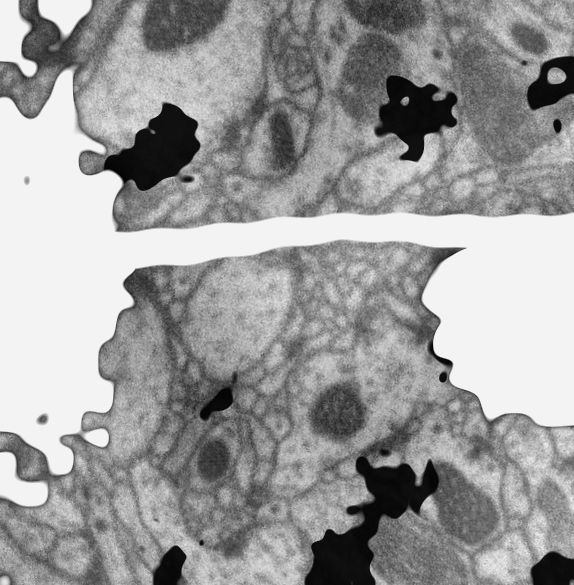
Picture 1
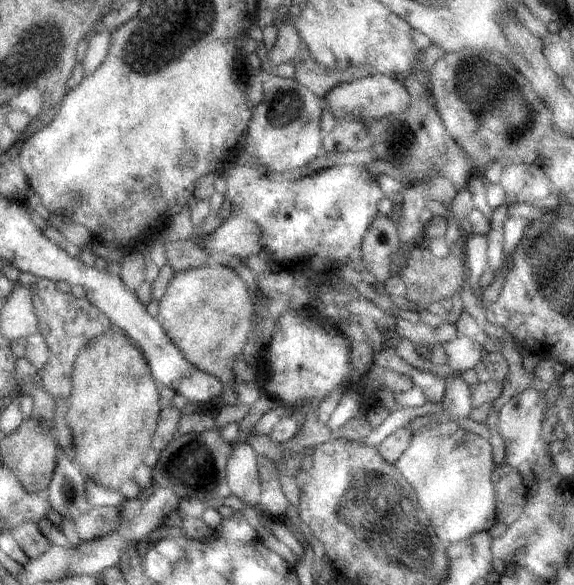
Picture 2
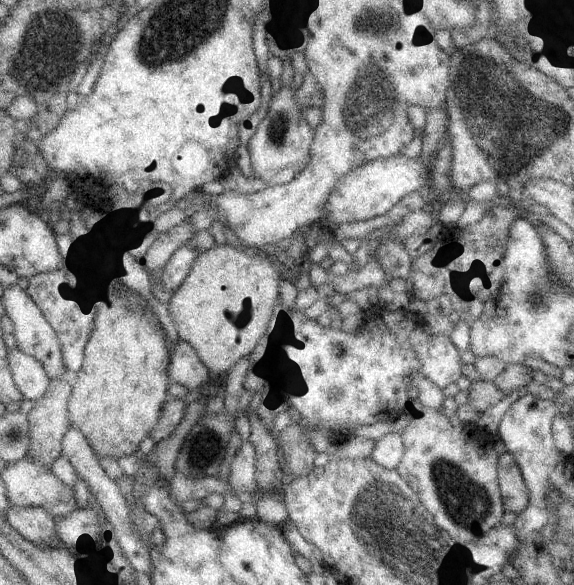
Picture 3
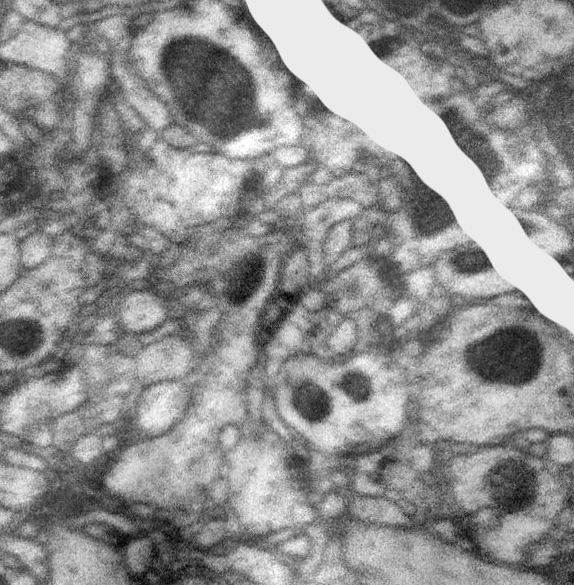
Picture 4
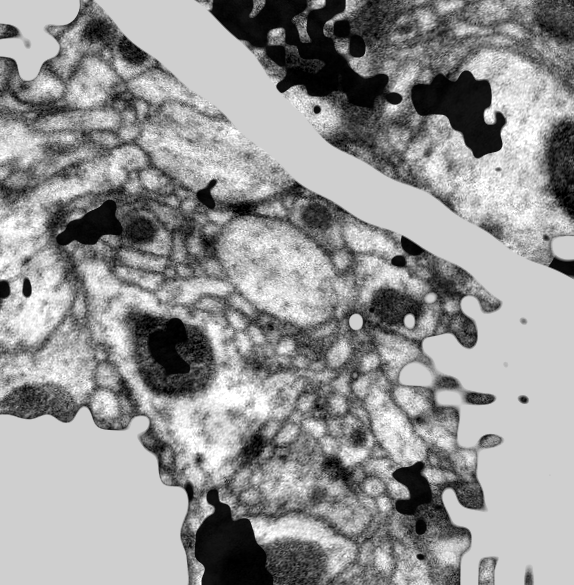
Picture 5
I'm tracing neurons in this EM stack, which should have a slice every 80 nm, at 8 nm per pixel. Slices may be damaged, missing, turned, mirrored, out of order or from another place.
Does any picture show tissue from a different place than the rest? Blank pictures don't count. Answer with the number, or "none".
4

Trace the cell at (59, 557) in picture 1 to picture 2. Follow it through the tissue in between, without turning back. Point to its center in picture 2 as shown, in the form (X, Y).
(97, 522)

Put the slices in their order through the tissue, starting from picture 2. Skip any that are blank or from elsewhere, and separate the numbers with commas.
2, 3, 1, 5

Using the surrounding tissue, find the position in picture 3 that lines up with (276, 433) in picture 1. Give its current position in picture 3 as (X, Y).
(275, 418)

